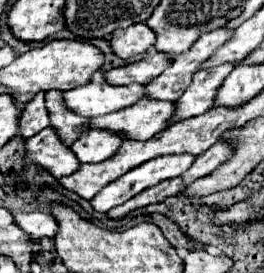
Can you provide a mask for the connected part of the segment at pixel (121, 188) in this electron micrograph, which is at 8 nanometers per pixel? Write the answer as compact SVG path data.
M164 156L158 160L148 160L142 164L142 168L134 168L120 176L118 180L112 180L108 186L104 186L92 200L92 208L96 212L108 212L110 208L124 204L138 192L160 184L162 180L176 178L182 172L186 172L194 162L194 156Z

